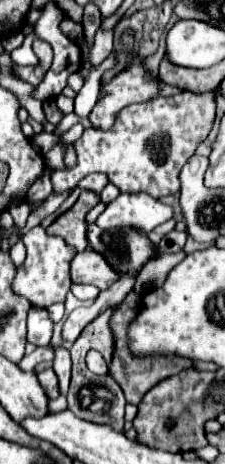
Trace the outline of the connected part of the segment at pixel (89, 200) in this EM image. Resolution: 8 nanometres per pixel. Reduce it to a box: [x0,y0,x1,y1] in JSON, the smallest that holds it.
[47,191,101,251]

